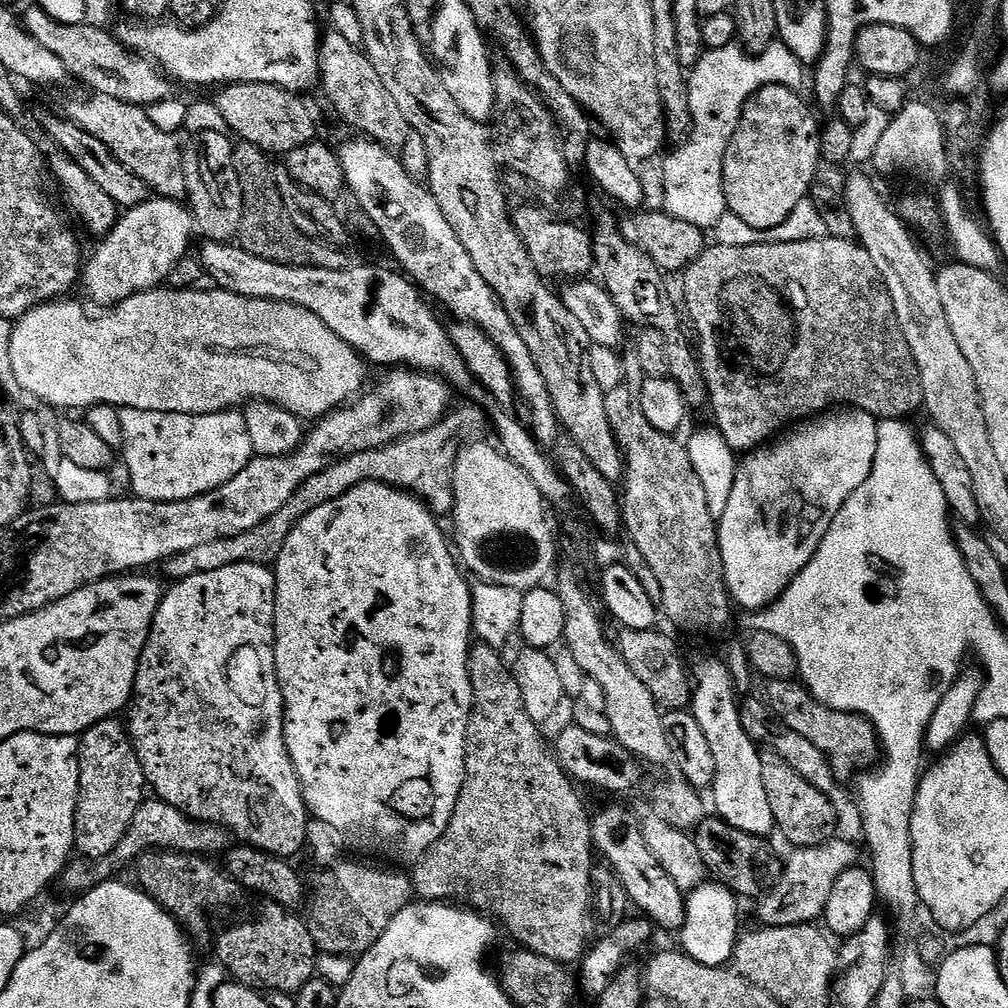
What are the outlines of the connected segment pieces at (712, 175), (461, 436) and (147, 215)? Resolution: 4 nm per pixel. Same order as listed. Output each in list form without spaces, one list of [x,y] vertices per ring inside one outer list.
[[[780,40],[773,42],[761,56],[750,56],[739,45],[719,48],[732,52],[740,60],[749,58],[748,64],[703,64],[695,61],[694,70],[687,77],[689,110],[692,112],[690,135],[679,145],[677,152],[669,151],[664,160],[663,211],[674,218],[682,218],[705,230],[715,229],[726,215],[728,203],[724,193],[724,159],[726,150],[738,130],[746,101],[758,89],[768,84],[782,84],[788,88],[803,89],[804,66],[796,55]]]
[[[468,403],[472,404],[466,404],[456,410],[451,409],[439,422],[420,433],[403,437],[381,448],[355,452],[337,459],[322,471],[306,479],[283,508],[247,533],[230,539],[216,539],[205,545],[194,546],[192,550],[184,551],[178,556],[168,557],[162,566],[165,574],[175,582],[192,577],[195,573],[210,573],[211,570],[218,570],[230,564],[273,563],[297,521],[310,510],[324,505],[328,500],[333,500],[362,483],[391,484],[418,497],[428,505],[433,515],[440,518],[443,517],[442,515],[449,515],[455,507],[455,492],[452,488],[453,470],[456,468],[456,459],[462,445],[481,443],[483,439],[489,439],[491,437],[489,434],[492,434],[487,413],[484,414],[474,405],[476,403]]]
[[[151,198],[144,200],[141,204],[133,206],[129,212],[125,211],[117,220],[112,231],[99,241],[96,253],[92,257],[87,257],[82,268],[82,288],[84,292],[96,304],[100,306],[111,306],[120,304],[126,298],[130,298],[139,292],[148,292],[152,288],[161,287],[167,281],[170,270],[178,266],[178,262],[189,255],[188,243],[194,237],[194,216],[188,212],[179,200],[167,198]]]

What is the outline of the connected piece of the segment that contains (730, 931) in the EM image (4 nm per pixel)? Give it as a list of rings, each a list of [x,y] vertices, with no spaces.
[[[713,880],[702,882],[689,891],[686,898],[684,925],[678,936],[684,939],[685,956],[711,968],[727,965],[733,959],[736,942],[740,936],[738,924],[739,897],[727,884]]]

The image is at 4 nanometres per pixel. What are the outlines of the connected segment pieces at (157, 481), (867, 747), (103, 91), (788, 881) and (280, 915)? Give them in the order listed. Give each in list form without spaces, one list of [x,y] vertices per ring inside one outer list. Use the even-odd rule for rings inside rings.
[[[122,408],[122,409],[119,409],[119,419],[120,419],[120,432],[119,432],[119,435],[118,435],[118,436],[119,436],[119,439],[120,439],[120,440],[122,440],[122,439],[124,439],[124,464],[125,464],[125,466],[126,466],[126,467],[128,467],[128,480],[129,480],[129,482],[130,482],[130,483],[132,483],[132,492],[131,492],[131,495],[132,495],[132,496],[133,496],[133,497],[136,497],[136,498],[154,498],[154,499],[155,499],[155,501],[156,501],[156,503],[158,503],[158,504],[161,504],[161,503],[162,503],[162,502],[174,502],[174,501],[175,501],[175,500],[189,500],[189,499],[190,499],[190,498],[194,498],[194,497],[195,497],[195,496],[197,496],[197,495],[198,495],[198,494],[206,494],[206,493],[207,493],[207,492],[209,492],[209,491],[210,491],[210,490],[214,490],[214,489],[215,489],[215,488],[218,488],[218,487],[220,487],[220,486],[222,486],[222,485],[223,485],[223,484],[224,484],[224,483],[226,483],[226,482],[230,482],[230,480],[231,480],[231,478],[232,478],[232,475],[233,475],[233,473],[235,473],[235,472],[238,472],[238,471],[240,471],[240,470],[242,470],[242,468],[243,468],[243,467],[245,467],[245,466],[247,466],[247,464],[248,464],[248,463],[250,463],[250,461],[251,461],[251,460],[252,460],[252,458],[253,458],[253,457],[254,457],[254,453],[253,453],[253,450],[252,450],[252,443],[251,443],[251,442],[250,442],[250,434],[249,434],[249,433],[248,433],[248,431],[247,431],[247,430],[246,430],[246,422],[245,422],[245,421],[244,421],[244,417],[243,417],[243,415],[241,415],[241,413],[240,413],[240,412],[239,412],[239,411],[236,411],[236,410],[225,410],[225,411],[223,411],[223,412],[211,412],[211,413],[210,413],[210,414],[182,414],[182,413],[181,413],[181,412],[151,412],[151,411],[150,411],[150,410],[138,410],[138,409],[137,409],[137,408]],[[208,448],[232,448],[232,467],[231,467],[231,471],[232,471],[232,472],[233,472],[233,473],[232,473],[232,472],[231,472],[231,471],[227,471],[227,472],[208,472]]]
[[[792,678],[771,681],[767,687],[766,703],[772,709],[775,719],[783,727],[802,734],[802,738],[810,738],[810,742],[814,742],[818,750],[825,752],[837,777],[852,778],[861,770],[873,767],[872,759],[876,754],[878,756],[878,737],[875,728],[863,716],[853,716],[850,712],[835,712],[833,708],[828,708],[814,699],[803,683]]]
[[[39,6],[28,9],[25,16],[22,16],[22,23],[44,49],[62,59],[69,73],[84,75],[96,87],[93,89],[99,95],[113,96],[127,104],[141,106],[162,103],[173,95],[173,81],[152,61],[126,49],[105,27],[87,23],[62,24],[46,15]]]
[[[838,836],[813,847],[793,849],[790,853],[783,861],[779,879],[757,903],[758,922],[763,927],[777,928],[817,921],[823,915],[835,882],[846,869],[855,867],[859,861],[855,846],[838,839]]]
[[[272,906],[272,909],[257,924],[252,924],[249,928],[240,924],[237,928],[222,933],[220,936],[220,955],[218,955],[219,962],[231,975],[232,972],[236,975],[233,977],[239,983],[247,984],[249,988],[257,990],[269,988],[272,992],[289,992],[289,994],[299,992],[302,986],[306,986],[308,980],[317,975],[316,956],[318,957],[318,949],[307,923],[301,917],[299,920],[298,917],[292,915],[296,914],[283,907]]]

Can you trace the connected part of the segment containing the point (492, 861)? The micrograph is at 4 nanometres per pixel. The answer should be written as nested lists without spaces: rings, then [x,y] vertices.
[[[477,643],[468,653],[468,676],[472,679],[472,720],[468,723],[466,738],[466,758],[464,759],[464,785],[460,791],[458,802],[454,806],[454,814],[438,842],[415,865],[416,872],[411,873],[412,887],[415,895],[424,902],[463,902],[469,909],[495,918],[517,940],[516,944],[523,946],[547,959],[557,963],[572,966],[585,955],[589,947],[588,935],[592,932],[592,856],[594,847],[591,836],[589,813],[584,813],[584,804],[576,793],[577,785],[571,775],[560,765],[556,756],[544,745],[540,737],[541,729],[530,718],[524,705],[522,690],[518,686],[513,669],[504,665],[502,657],[491,643]]]

